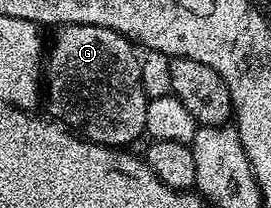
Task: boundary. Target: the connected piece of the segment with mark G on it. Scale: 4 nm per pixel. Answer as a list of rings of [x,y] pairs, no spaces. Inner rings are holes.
[[[70,22],[61,25],[53,34],[56,35],[52,42],[50,38],[46,57],[42,62],[42,106],[48,109],[47,117],[100,146],[127,148],[130,140],[136,139],[146,130],[146,110],[149,102],[142,88],[141,55],[136,54],[137,47],[124,35],[94,24]]]

